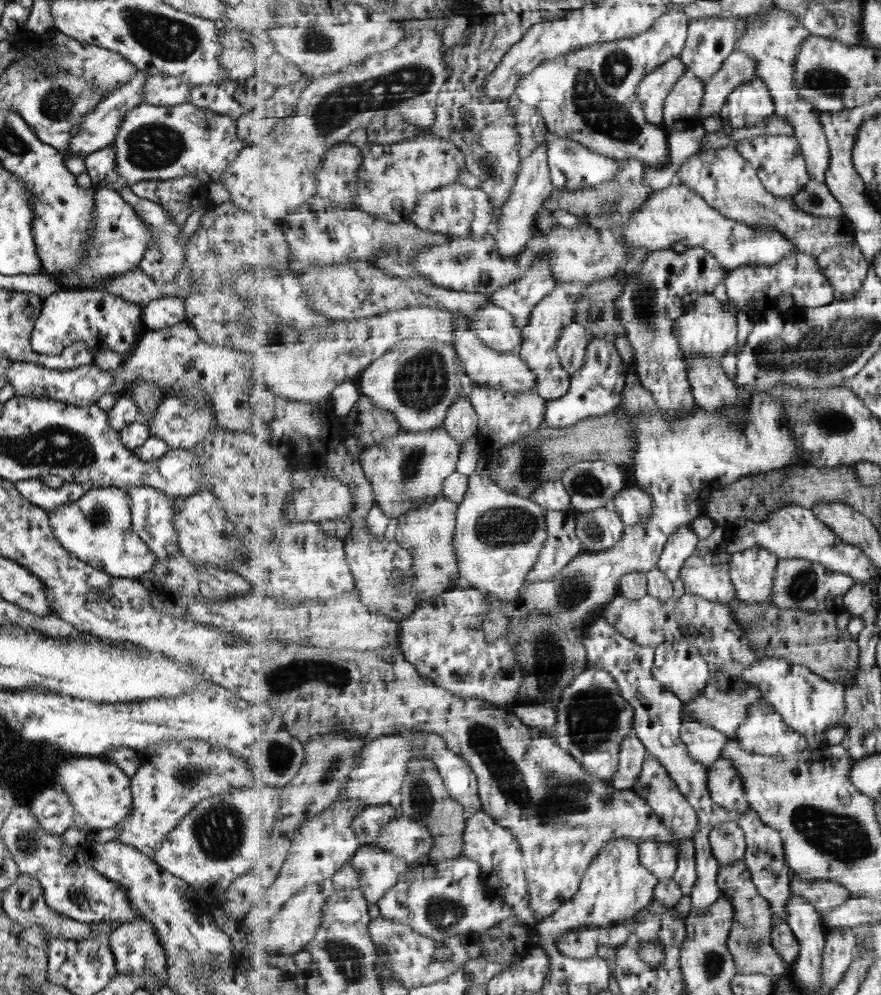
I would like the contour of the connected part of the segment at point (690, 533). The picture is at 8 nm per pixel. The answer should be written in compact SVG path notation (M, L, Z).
M684 524L667 541L657 568L661 569L671 582L677 580L685 567L686 560L696 552L699 540L691 524Z

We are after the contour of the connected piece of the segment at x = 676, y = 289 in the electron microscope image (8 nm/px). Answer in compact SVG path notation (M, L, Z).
M689 247L681 253L673 250L648 253L644 266L623 281L624 293L618 298L619 320L626 328L635 353L634 360L642 384L654 393L666 418L683 418L696 405L683 346L679 337L674 335L674 324L689 311L691 304L703 295L711 295L719 282L725 283L729 272L705 248Z

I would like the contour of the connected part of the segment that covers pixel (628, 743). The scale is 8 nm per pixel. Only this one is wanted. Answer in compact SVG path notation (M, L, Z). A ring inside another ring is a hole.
M632 730L622 742L618 773L614 776L614 787L623 790L633 789L648 755L647 747L638 737L637 731Z

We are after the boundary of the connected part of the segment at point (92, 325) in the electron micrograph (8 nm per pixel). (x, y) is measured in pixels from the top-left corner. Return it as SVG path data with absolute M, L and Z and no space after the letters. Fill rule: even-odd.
M59 289L42 301L29 335L31 350L39 354L57 354L71 344L83 344L92 354L103 350L128 353L136 345L142 330L140 307L101 290Z

